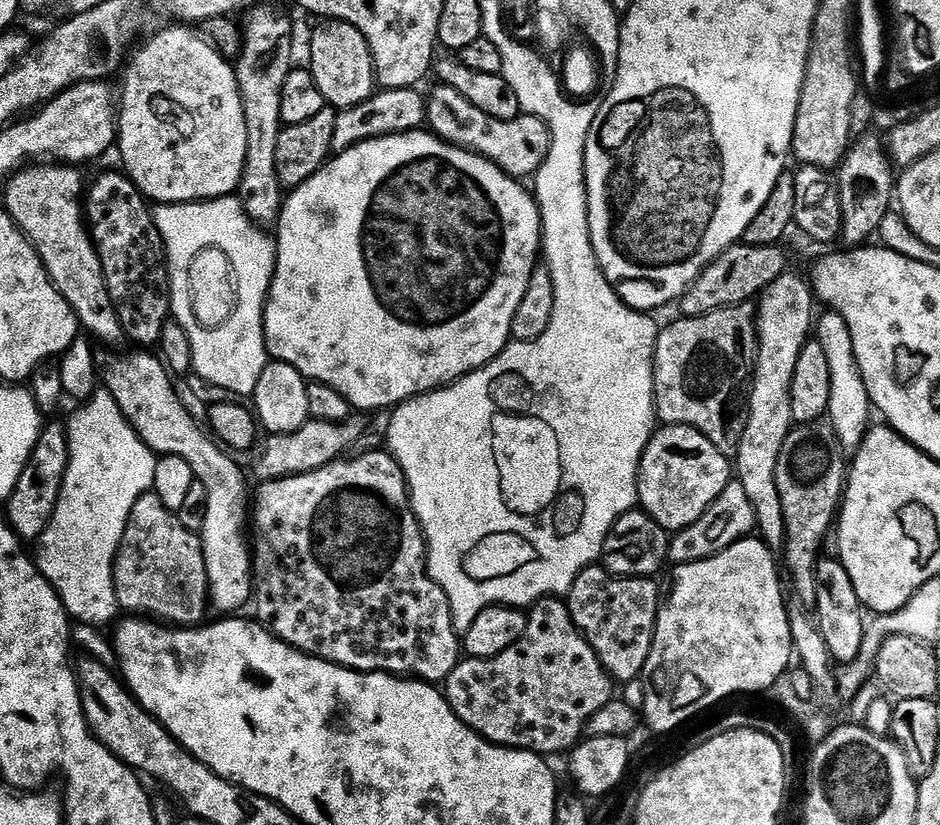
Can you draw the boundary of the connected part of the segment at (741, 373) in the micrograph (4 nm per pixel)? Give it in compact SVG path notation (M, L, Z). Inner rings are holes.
M748 306L724 307L698 317L685 316L677 319L673 324L666 325L665 328L663 325L656 333L656 353L652 359L652 395L656 397L657 417L659 417L665 425L685 424L686 426L690 426L694 430L698 430L706 438L710 438L710 442L714 442L714 446L718 446L721 452L725 454L731 453L734 444L733 441L728 441L728 424L724 421L724 411L727 410L728 403L731 402L732 395L736 392L736 387L738 387L743 380L745 383L750 376L750 357L753 355L756 345L756 326L754 323L753 309Z

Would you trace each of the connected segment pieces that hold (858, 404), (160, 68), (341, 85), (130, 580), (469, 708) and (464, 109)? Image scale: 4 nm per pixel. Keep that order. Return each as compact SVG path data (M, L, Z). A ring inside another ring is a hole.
M829 311L827 315L821 320L819 317L818 320L818 332L820 328L818 339L822 350L826 350L826 359L830 361L830 402L826 416L832 425L832 431L835 432L841 449L845 453L852 454L859 449L860 443L864 441L864 437L869 431L870 401L866 386L862 382L862 374L856 365L852 339L848 333L846 322L836 312Z
M174 26L178 28L164 28L156 32L140 49L131 53L132 61L128 60L123 69L124 89L118 92L118 148L124 159L123 171L129 180L135 184L140 195L157 205L162 204L191 204L202 200L217 200L219 196L233 195L239 189L240 179L244 173L248 139L246 138L246 118L242 114L242 98L240 87L236 81L236 69L218 49L207 44L202 37L188 26Z
M325 19L317 24L320 25L312 32L312 45L308 48L308 60L312 63L310 75L314 78L325 105L343 110L358 106L358 102L366 102L366 98L370 98L377 87L376 69L372 66L372 55L368 50L368 43L362 38L362 34L358 34L358 30L354 26L341 20Z
M154 492L140 496L127 520L112 569L121 611L148 612L153 619L181 627L193 627L205 619L210 600L206 566L202 568L202 576L192 576L192 568L188 568L188 576L182 572L180 578L178 572L184 570L180 566L192 564L192 552L196 552L194 544L188 544L182 536L188 536L192 542L202 542L197 533L182 526L179 515L162 506Z
M560 610L531 613L522 638L518 638L518 642L514 642L507 652L489 660L461 659L456 669L449 674L442 691L448 697L448 705L454 715L488 743L504 749L539 752L545 758L552 758L555 752L567 753L576 747L591 725L594 714L612 703L612 687L612 677L605 672L594 650L574 626L572 616L566 610ZM520 672L532 680L548 680L560 672L560 684L520 684Z
M436 86L432 93L427 93L426 124L447 144L485 156L491 164L497 164L507 176L513 176L518 181L523 181L524 176L535 177L552 145L548 124L542 122L542 118L521 114L512 120L495 120L466 102L458 90L443 86Z

